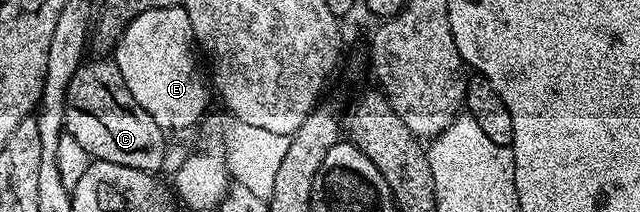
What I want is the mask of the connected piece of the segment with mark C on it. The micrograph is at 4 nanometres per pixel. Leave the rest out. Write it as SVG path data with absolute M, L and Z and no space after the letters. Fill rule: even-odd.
M92 59L86 60L75 71L75 75L71 75L71 83L67 83L67 99L65 100L65 132L68 137L75 139L75 143L79 143L79 147L83 147L83 151L89 153L90 158L94 161L106 161L107 163L119 163L123 167L131 167L135 171L143 171L154 175L160 174L160 169L165 165L165 137L166 130L159 127L159 123L155 123L155 119L151 119L151 115L147 115L147 111L143 111L143 107L139 107L139 103L135 103L135 95L131 95L131 91L127 91L127 83L123 83L123 75L119 71L116 60L113 59Z

